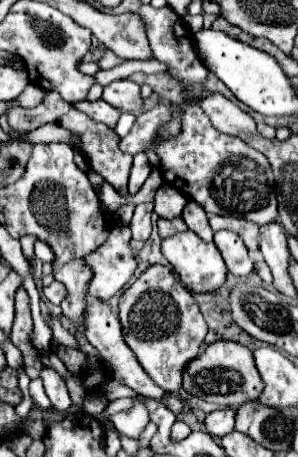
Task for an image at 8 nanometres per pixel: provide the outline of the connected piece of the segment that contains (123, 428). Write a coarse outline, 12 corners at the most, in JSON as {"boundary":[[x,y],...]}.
{"boundary":[[134,404],[130,412],[112,418],[114,428],[138,440],[150,424],[146,406]]}

